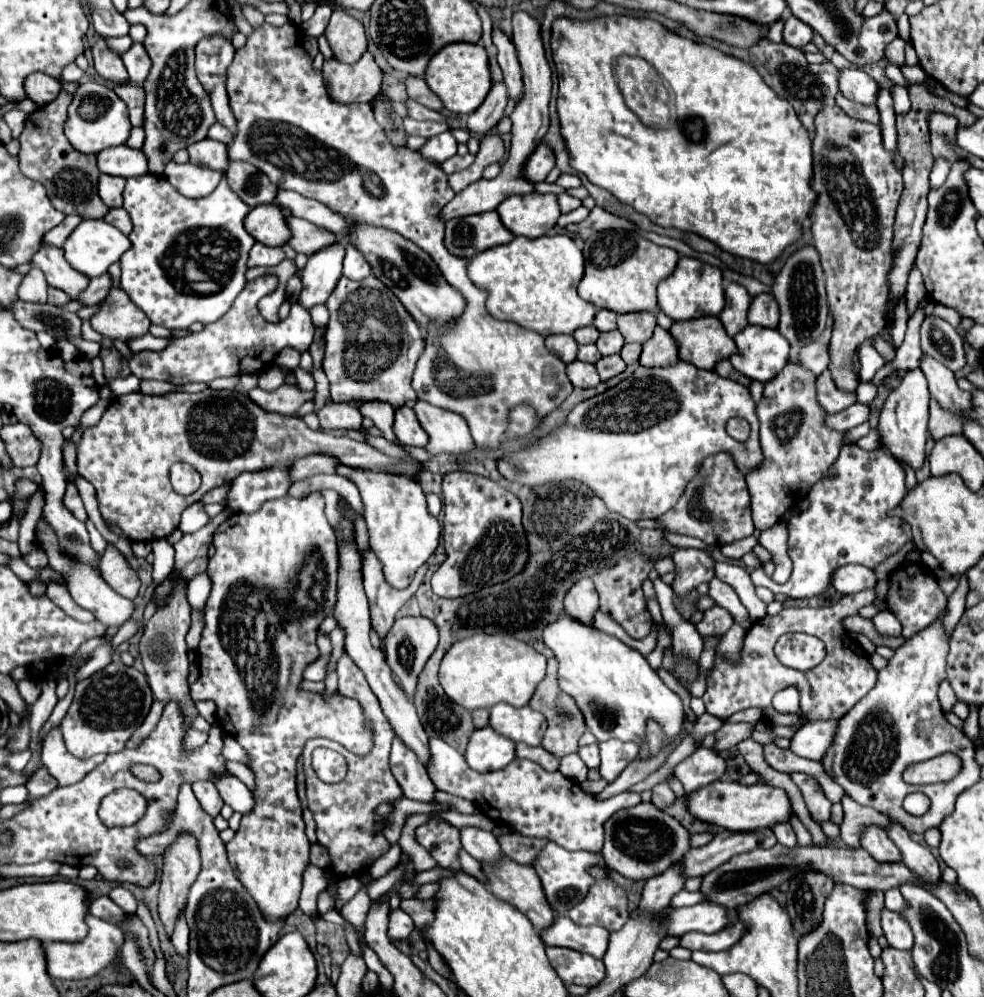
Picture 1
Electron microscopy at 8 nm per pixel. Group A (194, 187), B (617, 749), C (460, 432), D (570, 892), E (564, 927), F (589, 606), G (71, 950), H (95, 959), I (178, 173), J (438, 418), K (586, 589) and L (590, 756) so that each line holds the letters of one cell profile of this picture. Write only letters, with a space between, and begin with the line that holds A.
A I
B
C J
D
E
F K
G H
L

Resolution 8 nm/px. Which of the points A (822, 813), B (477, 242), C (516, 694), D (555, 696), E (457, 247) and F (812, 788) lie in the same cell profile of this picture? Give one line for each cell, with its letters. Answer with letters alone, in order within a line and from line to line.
A F
B E
C
D

